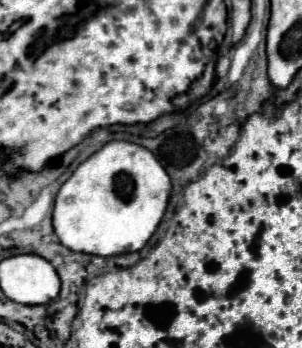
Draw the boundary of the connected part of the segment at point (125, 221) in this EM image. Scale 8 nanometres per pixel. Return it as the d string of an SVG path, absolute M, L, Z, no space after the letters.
M110 141L90 155L60 187L54 203L54 233L72 251L110 257L140 251L154 235L172 183L154 153L130 141Z

